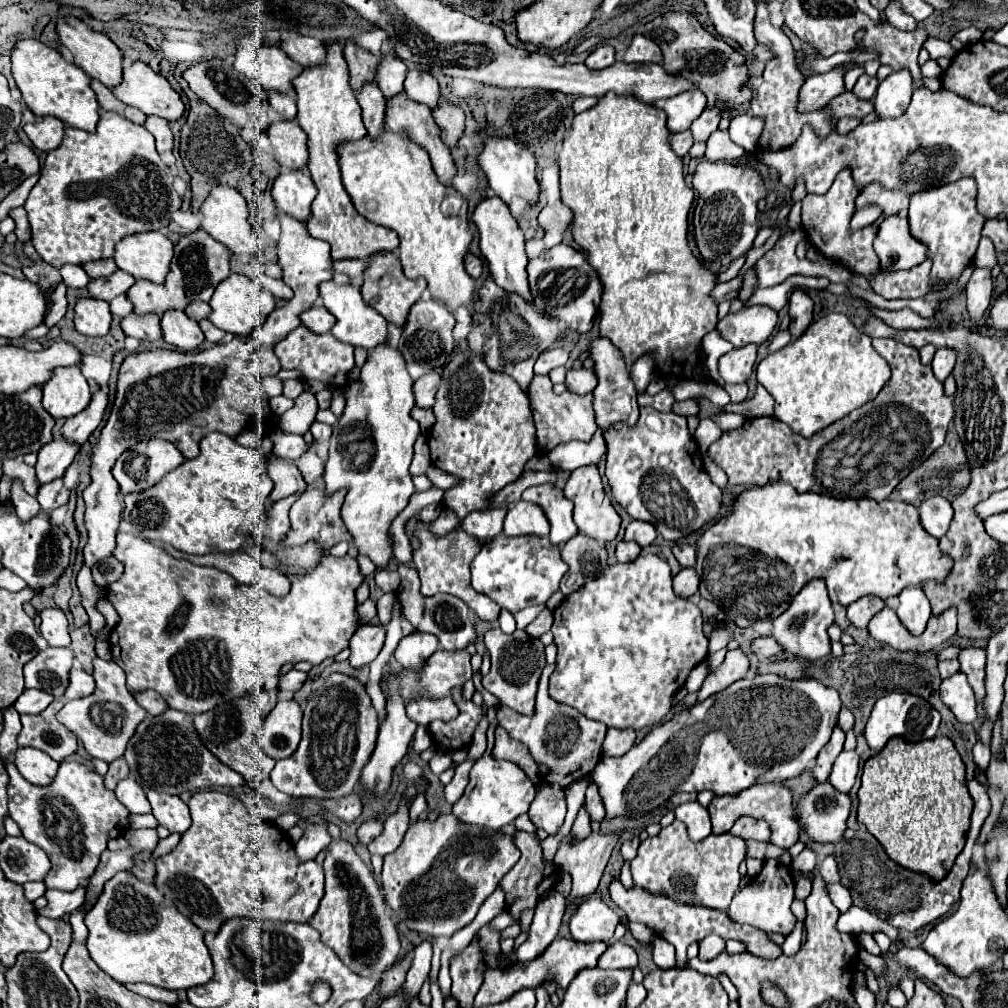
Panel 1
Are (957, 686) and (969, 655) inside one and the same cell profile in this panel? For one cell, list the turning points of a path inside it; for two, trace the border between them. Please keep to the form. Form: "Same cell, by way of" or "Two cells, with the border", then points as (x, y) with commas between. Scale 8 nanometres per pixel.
Two cells, with the border (960, 671), (966, 674), (968, 684), (972, 687), (977, 703), (979, 705)

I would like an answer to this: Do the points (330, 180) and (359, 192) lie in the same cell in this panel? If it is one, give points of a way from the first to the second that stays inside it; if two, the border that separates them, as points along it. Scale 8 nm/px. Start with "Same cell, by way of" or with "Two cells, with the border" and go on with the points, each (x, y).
Two cells, with the border (346, 144), (342, 144), (338, 148), (341, 179), (344, 188), (350, 195), (358, 214), (366, 218), (366, 220), (381, 226)

